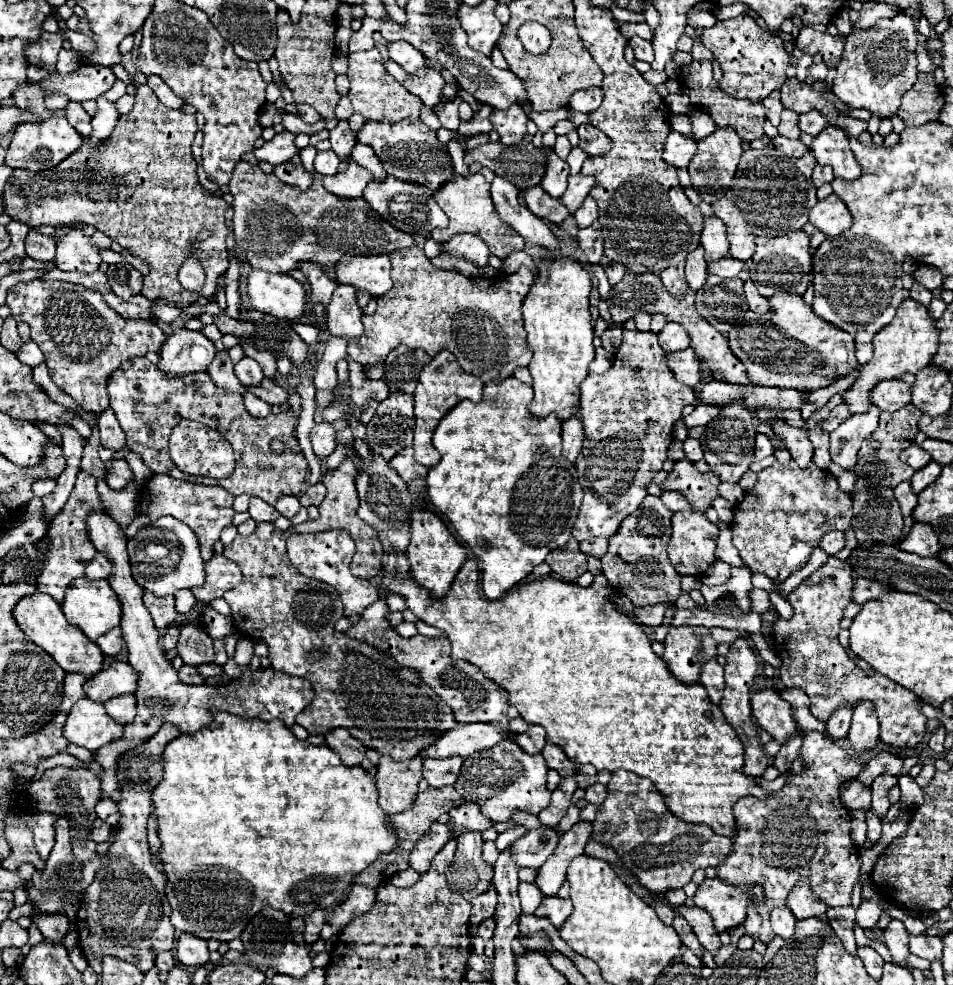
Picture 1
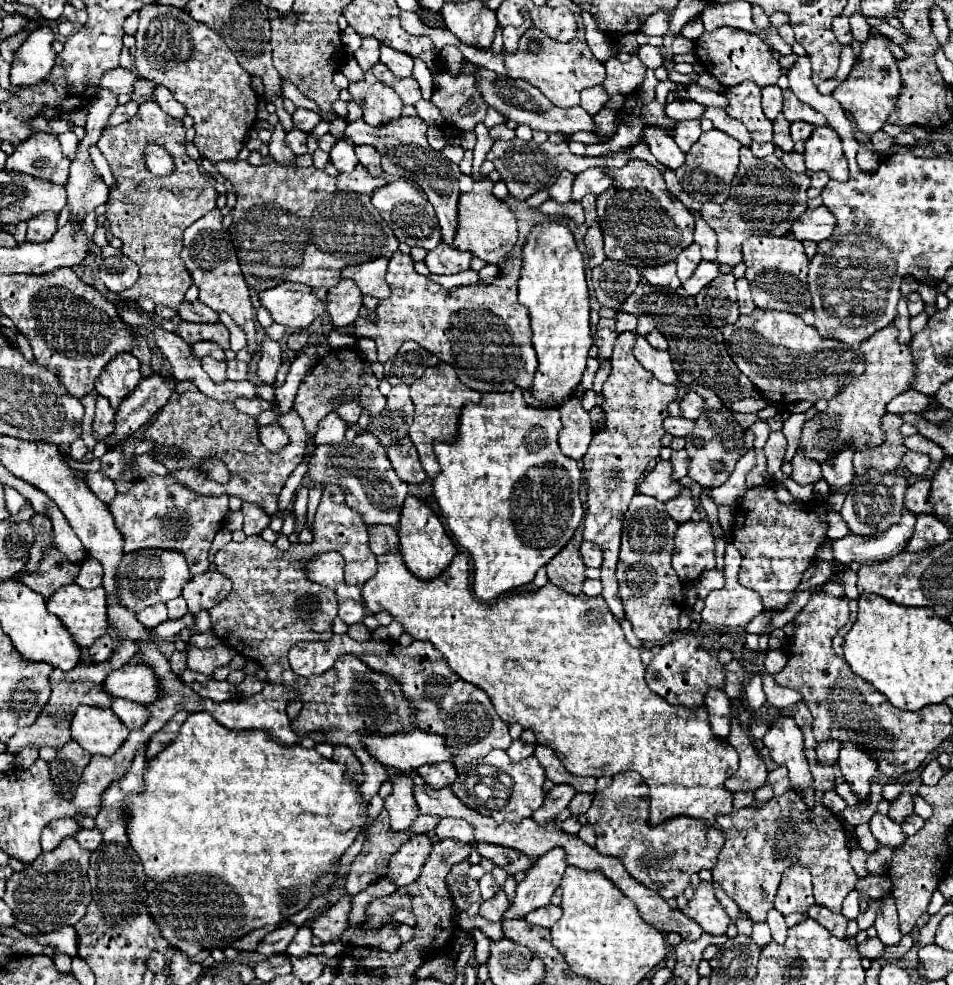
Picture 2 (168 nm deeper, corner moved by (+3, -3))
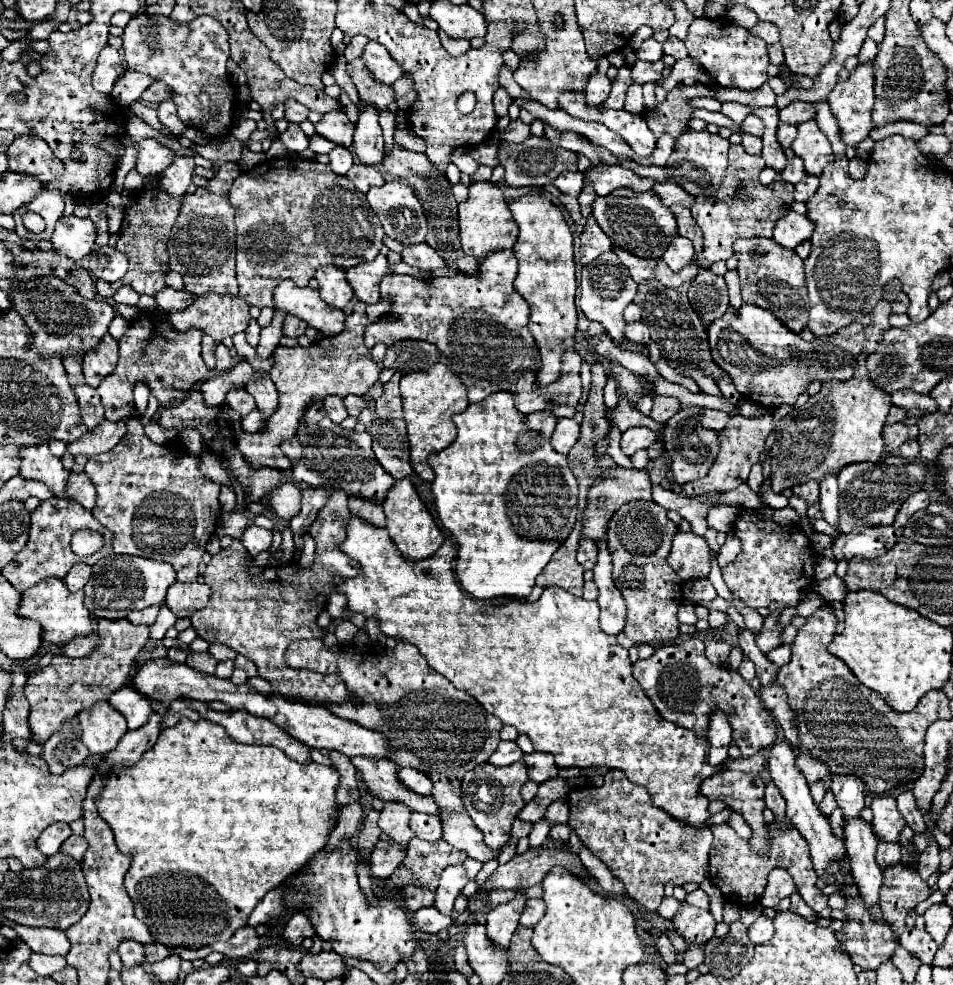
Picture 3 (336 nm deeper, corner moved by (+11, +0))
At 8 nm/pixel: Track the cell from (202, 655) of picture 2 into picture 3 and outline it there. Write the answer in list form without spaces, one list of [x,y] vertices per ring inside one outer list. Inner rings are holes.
[[[203,652],[203,654],[189,654],[185,664],[189,664],[195,670],[201,670],[205,674],[213,674],[215,666],[217,666],[217,660],[213,656],[209,656],[207,652]]]

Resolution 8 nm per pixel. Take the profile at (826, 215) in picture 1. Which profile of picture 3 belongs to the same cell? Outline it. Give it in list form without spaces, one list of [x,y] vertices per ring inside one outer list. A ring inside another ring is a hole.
[[[793,210],[781,216],[773,228],[773,240],[783,248],[791,248],[791,250],[799,246],[803,240],[809,240],[811,234],[813,234],[813,222],[809,222],[807,216],[797,214]]]

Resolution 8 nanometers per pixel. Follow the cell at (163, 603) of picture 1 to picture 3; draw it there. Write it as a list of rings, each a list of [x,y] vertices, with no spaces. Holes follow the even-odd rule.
[[[149,606],[145,610],[135,610],[135,612],[129,612],[127,620],[133,622],[133,624],[145,624],[145,626],[151,626],[153,620],[157,618],[157,612],[159,612],[159,606]]]

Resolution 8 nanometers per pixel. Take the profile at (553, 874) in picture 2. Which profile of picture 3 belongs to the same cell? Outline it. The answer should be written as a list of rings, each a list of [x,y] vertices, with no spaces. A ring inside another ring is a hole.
[[[519,890],[519,894],[515,896],[515,900],[511,900],[509,904],[503,906],[495,906],[489,914],[487,914],[487,936],[493,944],[507,948],[509,940],[513,936],[513,932],[519,926],[519,916],[521,916],[521,908],[525,908],[525,892]]]

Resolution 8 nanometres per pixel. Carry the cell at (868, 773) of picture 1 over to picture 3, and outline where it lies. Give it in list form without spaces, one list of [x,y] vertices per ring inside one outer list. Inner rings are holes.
[[[827,790],[825,798],[823,798],[823,800],[821,800],[817,806],[819,806],[821,814],[825,814],[825,816],[831,816],[831,812],[837,808],[837,802],[835,802],[835,796],[833,796],[833,792],[831,792],[831,790]]]

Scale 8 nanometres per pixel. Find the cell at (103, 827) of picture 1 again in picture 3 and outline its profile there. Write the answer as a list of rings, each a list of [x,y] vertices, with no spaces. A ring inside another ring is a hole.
[[[69,836],[63,844],[61,844],[61,852],[65,852],[67,856],[75,858],[75,860],[83,860],[83,854],[87,850],[87,844],[85,844],[85,838],[83,836]]]

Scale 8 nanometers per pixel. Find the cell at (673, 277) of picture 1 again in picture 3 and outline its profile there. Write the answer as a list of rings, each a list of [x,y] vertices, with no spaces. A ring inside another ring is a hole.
[[[613,248],[613,252],[619,256],[621,264],[625,264],[633,276],[633,280],[639,284],[643,280],[649,280],[653,278],[653,260],[645,260],[645,258],[639,258],[639,256],[633,256],[631,252],[623,250],[623,248]]]

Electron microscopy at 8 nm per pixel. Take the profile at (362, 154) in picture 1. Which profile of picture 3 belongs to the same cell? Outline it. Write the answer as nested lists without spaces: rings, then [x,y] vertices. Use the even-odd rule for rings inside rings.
[[[371,106],[359,110],[359,122],[353,136],[353,152],[363,164],[379,164],[383,160],[383,136],[379,112]]]

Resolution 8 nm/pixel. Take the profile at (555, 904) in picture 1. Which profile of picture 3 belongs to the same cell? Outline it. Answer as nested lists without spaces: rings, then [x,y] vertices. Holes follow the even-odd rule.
[[[527,900],[519,924],[533,928],[533,924],[537,924],[537,920],[541,920],[543,914],[545,914],[545,902],[543,900]]]

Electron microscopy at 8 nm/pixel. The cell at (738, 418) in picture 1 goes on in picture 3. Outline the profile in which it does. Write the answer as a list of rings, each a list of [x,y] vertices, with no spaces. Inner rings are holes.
[[[685,408],[681,412],[677,412],[677,416],[673,416],[667,424],[665,424],[665,450],[671,454],[673,464],[671,470],[675,474],[675,480],[679,484],[687,484],[693,482],[701,476],[705,476],[713,464],[713,460],[717,458],[719,452],[719,438],[715,430],[707,430],[699,424],[699,412],[701,408]]]

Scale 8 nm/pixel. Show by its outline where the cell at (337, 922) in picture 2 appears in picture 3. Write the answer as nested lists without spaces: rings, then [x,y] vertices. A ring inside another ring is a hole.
[[[293,914],[281,932],[281,938],[285,938],[289,942],[289,946],[293,946],[293,948],[299,948],[305,938],[313,938],[313,936],[315,936],[315,932],[305,914]]]

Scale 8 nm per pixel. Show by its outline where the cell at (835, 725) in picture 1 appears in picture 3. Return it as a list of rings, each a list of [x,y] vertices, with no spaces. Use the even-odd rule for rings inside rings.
[[[799,754],[797,760],[795,760],[795,766],[805,776],[807,782],[817,782],[817,780],[821,780],[821,778],[825,778],[829,774],[829,770],[827,770],[827,766],[823,762],[819,762],[819,760],[815,760],[815,758],[807,756],[807,754]]]

